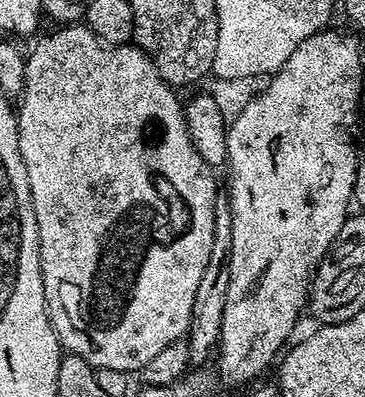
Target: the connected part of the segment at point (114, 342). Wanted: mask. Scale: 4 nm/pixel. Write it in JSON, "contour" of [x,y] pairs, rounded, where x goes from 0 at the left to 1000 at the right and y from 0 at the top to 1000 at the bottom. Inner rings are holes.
{"contour":[[[214,55],[162,65],[153,81],[121,101],[93,103],[96,123],[74,141],[68,217],[58,259],[47,272],[52,317],[52,375],[79,438],[79,479],[90,499],[90,529],[107,582],[107,657],[123,720],[123,761],[140,821],[162,864],[192,894],[233,902],[252,927],[332,932],[351,942],[378,940],[452,872],[504,854],[523,824],[529,751],[562,670],[573,660],[573,630],[584,630],[584,559],[589,557],[589,443],[584,423],[532,373],[512,332],[504,292],[504,254],[490,254],[482,224],[438,196],[403,134],[370,118],[367,108],[285,111],[249,83],[236,58]]]}

